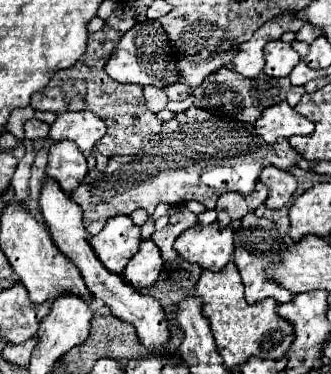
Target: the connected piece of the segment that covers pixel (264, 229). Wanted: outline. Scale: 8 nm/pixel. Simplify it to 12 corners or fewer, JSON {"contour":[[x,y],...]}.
{"contour":[[245,214],[233,232],[245,300],[293,294],[267,276],[287,242],[275,222]]}

